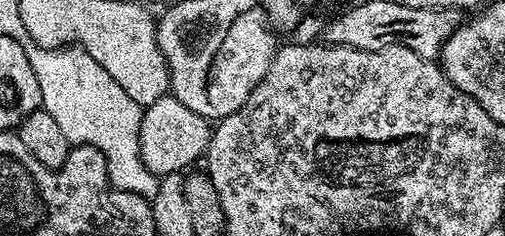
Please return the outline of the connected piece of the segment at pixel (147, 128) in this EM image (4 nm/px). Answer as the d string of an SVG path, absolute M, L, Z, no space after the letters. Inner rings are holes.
M169 92L154 104L143 107L140 116L140 155L146 168L150 168L150 172L157 176L184 172L192 168L187 166L194 165L199 158L201 161L207 155L212 132L209 119L190 112L182 100Z

